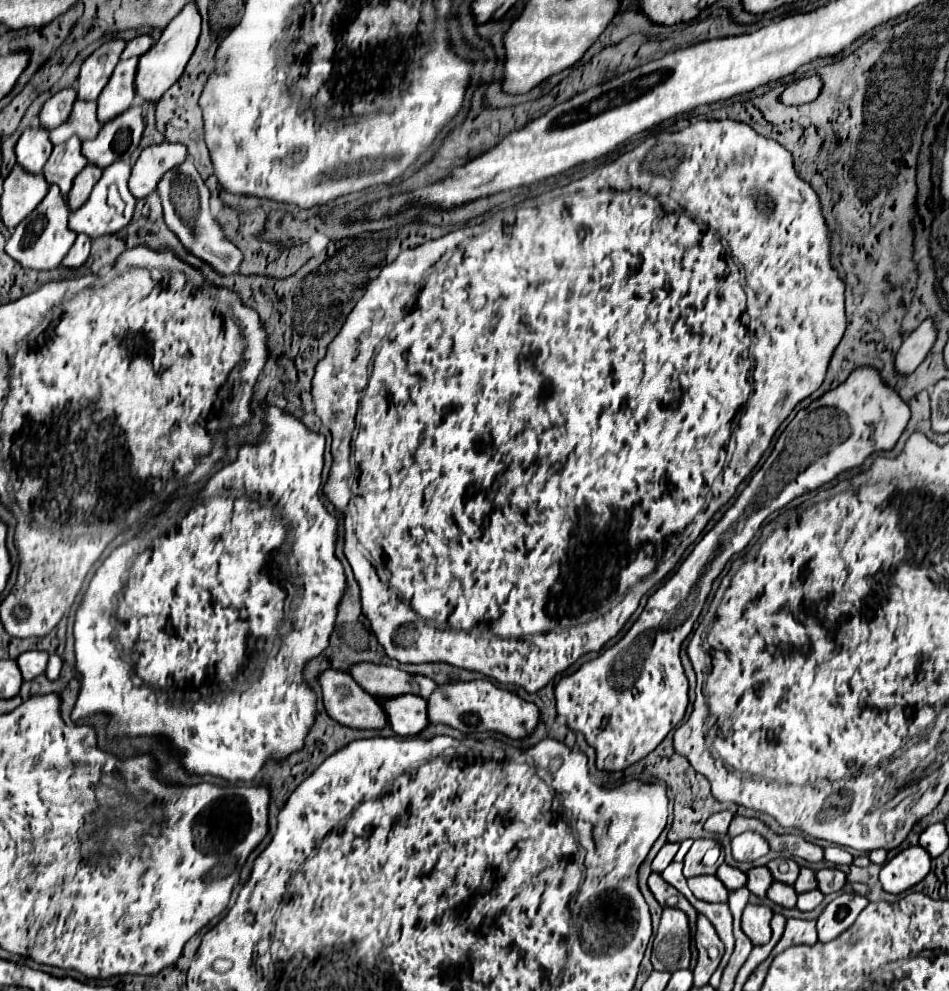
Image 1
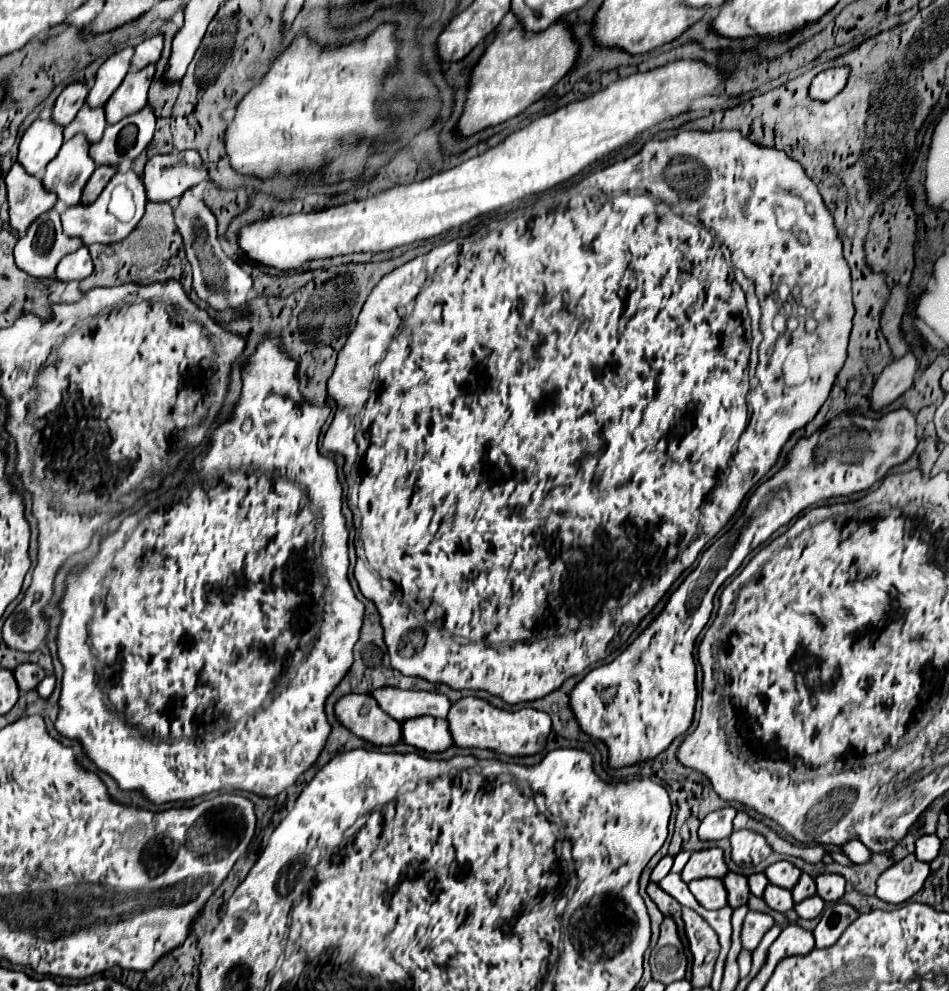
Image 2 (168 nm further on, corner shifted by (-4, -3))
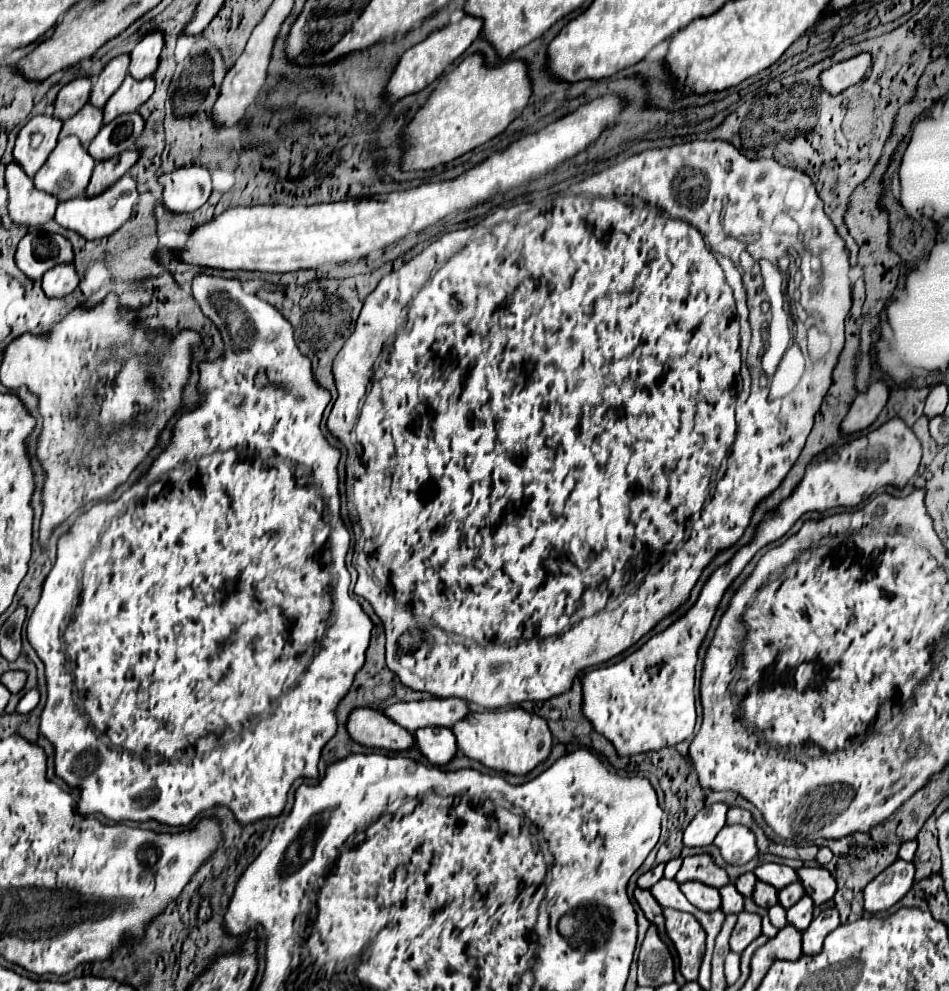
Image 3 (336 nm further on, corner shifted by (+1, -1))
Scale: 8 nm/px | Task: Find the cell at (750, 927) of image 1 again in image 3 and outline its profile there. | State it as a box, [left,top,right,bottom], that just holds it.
[730,912,760,954]

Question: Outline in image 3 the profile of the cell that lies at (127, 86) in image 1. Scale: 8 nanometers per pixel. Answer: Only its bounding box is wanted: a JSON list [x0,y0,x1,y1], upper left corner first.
[104,76,154,122]

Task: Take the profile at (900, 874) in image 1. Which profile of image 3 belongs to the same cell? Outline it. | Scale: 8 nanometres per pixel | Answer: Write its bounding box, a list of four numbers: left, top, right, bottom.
[864,860,914,914]

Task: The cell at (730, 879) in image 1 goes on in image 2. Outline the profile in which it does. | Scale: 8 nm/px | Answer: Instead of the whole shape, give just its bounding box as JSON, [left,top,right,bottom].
[723,872,751,908]

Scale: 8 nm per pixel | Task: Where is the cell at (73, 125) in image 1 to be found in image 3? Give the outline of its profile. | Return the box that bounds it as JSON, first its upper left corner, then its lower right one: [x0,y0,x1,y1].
[60,104,102,148]

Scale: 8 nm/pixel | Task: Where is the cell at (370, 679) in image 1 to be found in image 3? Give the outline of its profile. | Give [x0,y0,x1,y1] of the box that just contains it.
[384,698,470,732]

